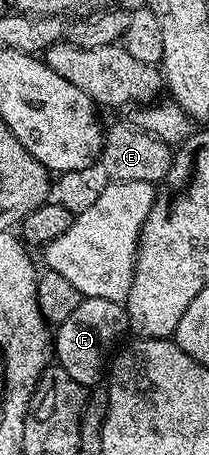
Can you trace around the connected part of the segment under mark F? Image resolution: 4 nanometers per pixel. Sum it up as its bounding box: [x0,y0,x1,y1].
[52,298,127,388]

